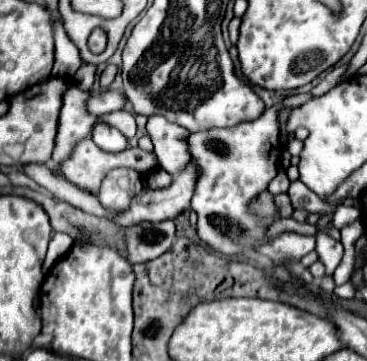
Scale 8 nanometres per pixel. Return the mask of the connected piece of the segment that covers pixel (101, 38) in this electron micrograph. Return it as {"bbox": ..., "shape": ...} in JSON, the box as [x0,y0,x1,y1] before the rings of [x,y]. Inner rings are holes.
{"bbox":[89,29,107,53],"shape":[[[95,29],[91,35],[89,35],[89,45],[91,45],[91,51],[93,51],[93,45],[95,45],[95,53],[101,53],[107,45],[107,35],[103,29]]]}

